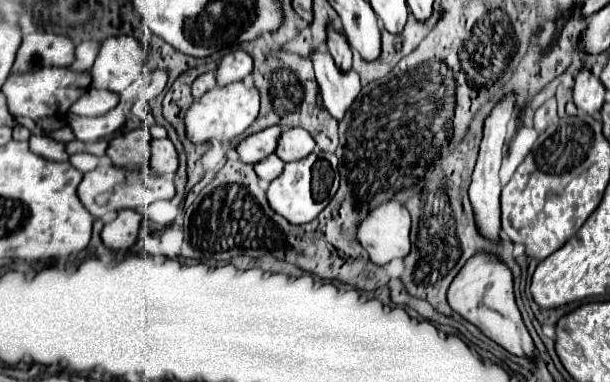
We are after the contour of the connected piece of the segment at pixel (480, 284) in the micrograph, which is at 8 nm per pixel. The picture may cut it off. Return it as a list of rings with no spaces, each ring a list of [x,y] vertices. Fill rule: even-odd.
[[[477,253],[477,257],[473,257],[473,261],[469,261],[465,269],[461,269],[461,275],[453,279],[453,285],[447,293],[447,301],[453,311],[457,311],[463,319],[479,327],[491,341],[507,349],[511,355],[535,359],[535,343],[515,303],[511,271],[493,255]]]

